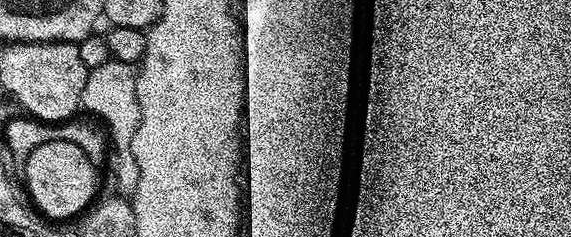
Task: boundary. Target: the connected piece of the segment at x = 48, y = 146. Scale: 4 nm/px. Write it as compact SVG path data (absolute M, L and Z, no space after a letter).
M46 142L41 144L41 148L33 148L21 174L27 177L27 190L32 198L30 201L37 207L38 213L48 219L71 218L74 214L79 216L92 205L97 168L89 156L77 148L77 144Z

